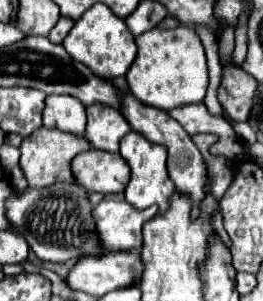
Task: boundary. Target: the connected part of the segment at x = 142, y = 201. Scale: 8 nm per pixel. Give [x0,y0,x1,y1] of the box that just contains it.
[121,130,175,212]

